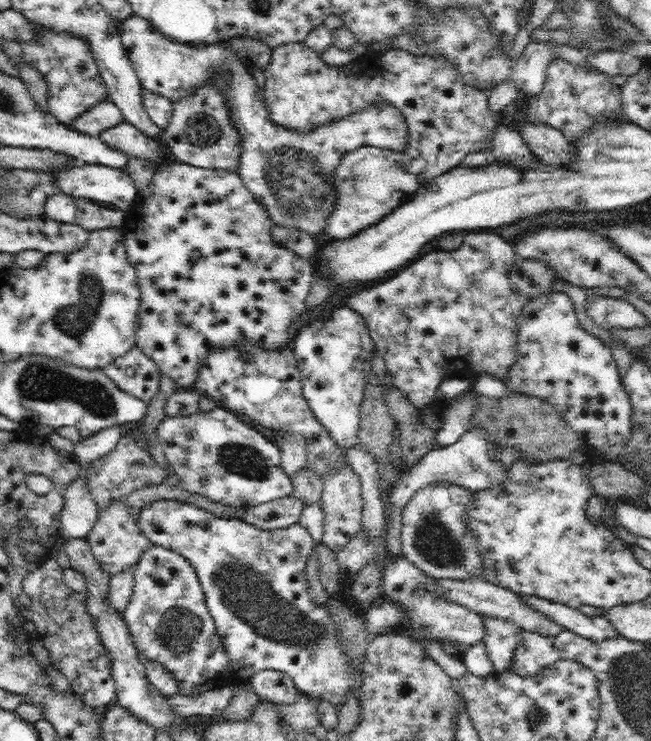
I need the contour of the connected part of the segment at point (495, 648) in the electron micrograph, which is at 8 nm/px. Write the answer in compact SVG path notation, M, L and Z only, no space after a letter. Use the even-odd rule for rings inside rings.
M483 616L485 621L484 645L493 664L494 673L511 670L513 654L520 642L522 630L512 621Z

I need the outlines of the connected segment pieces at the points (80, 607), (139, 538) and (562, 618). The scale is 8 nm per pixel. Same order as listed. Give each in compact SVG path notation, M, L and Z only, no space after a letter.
M57 560L47 562L23 581L23 592L31 599L30 611L36 631L49 652L51 662L58 667L71 684L72 692L84 698L86 706L103 710L116 699L115 680L112 676L111 660L100 641L100 633L86 610L86 592L76 593L64 580Z
M124 499L112 500L106 508L98 509L97 520L85 537L94 557L111 578L116 574L122 574L122 570L134 569L140 562L141 554L150 546L148 537L138 528L137 520L138 516L130 514Z
M524 595L522 600L533 610L546 615L557 624L564 626L564 629L570 630L583 638L588 638L595 642L619 638L616 628L612 626L608 617L604 615L588 617L581 614L578 609L551 602L544 598L540 599Z

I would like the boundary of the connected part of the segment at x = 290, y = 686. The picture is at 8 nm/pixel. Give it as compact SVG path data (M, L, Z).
M261 670L253 674L250 681L260 700L268 703L292 704L300 694L290 676L279 670Z

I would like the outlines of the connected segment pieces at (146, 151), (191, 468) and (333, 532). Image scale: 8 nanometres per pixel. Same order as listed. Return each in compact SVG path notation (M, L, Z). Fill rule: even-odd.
M126 121L120 122L115 128L102 131L99 137L108 147L123 151L130 157L150 161L154 166L158 166L158 162L165 158L162 154L166 149L164 144L144 135Z
M223 406L188 416L165 416L157 437L168 462L192 494L234 508L258 506L293 494L292 479L280 467L280 448Z
M346 458L339 469L330 471L322 478L322 481L323 489L320 501L325 515L321 543L337 553L356 536L358 530L361 530L363 500L360 494L360 477L358 477L354 469L348 465L348 459Z

